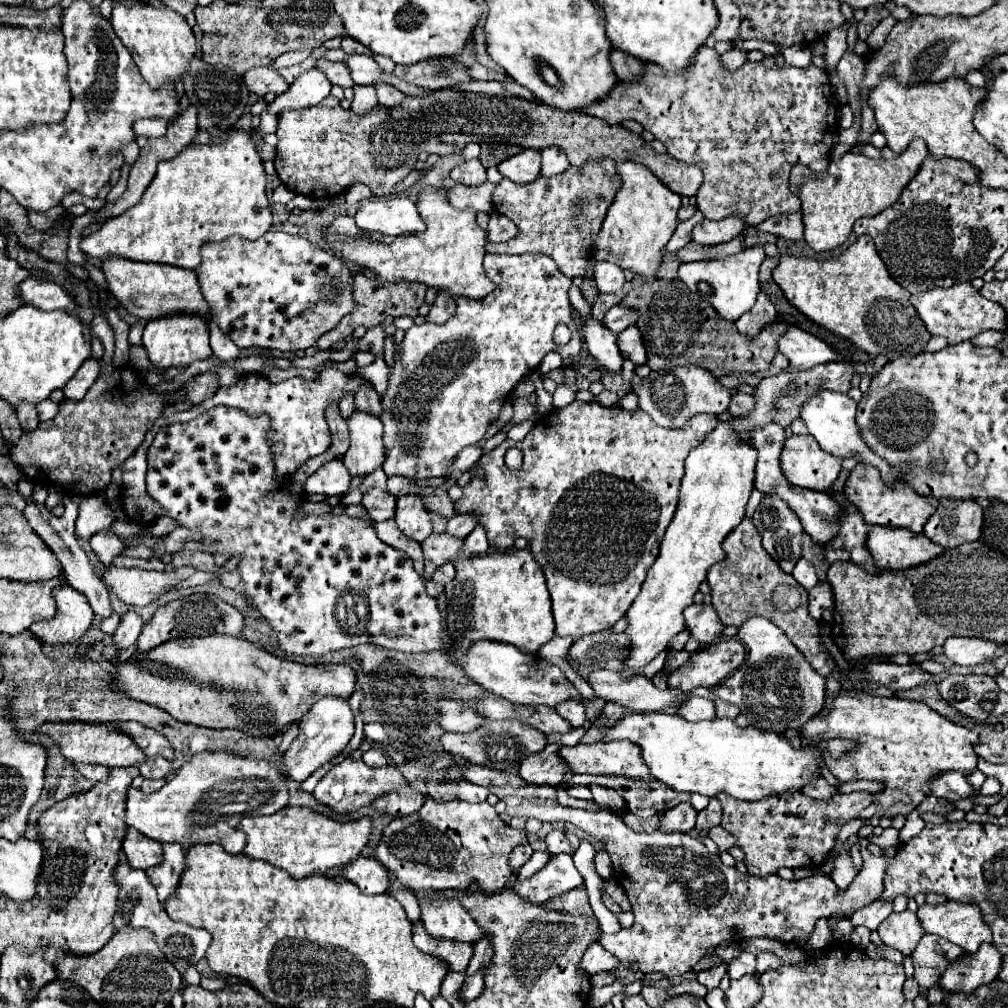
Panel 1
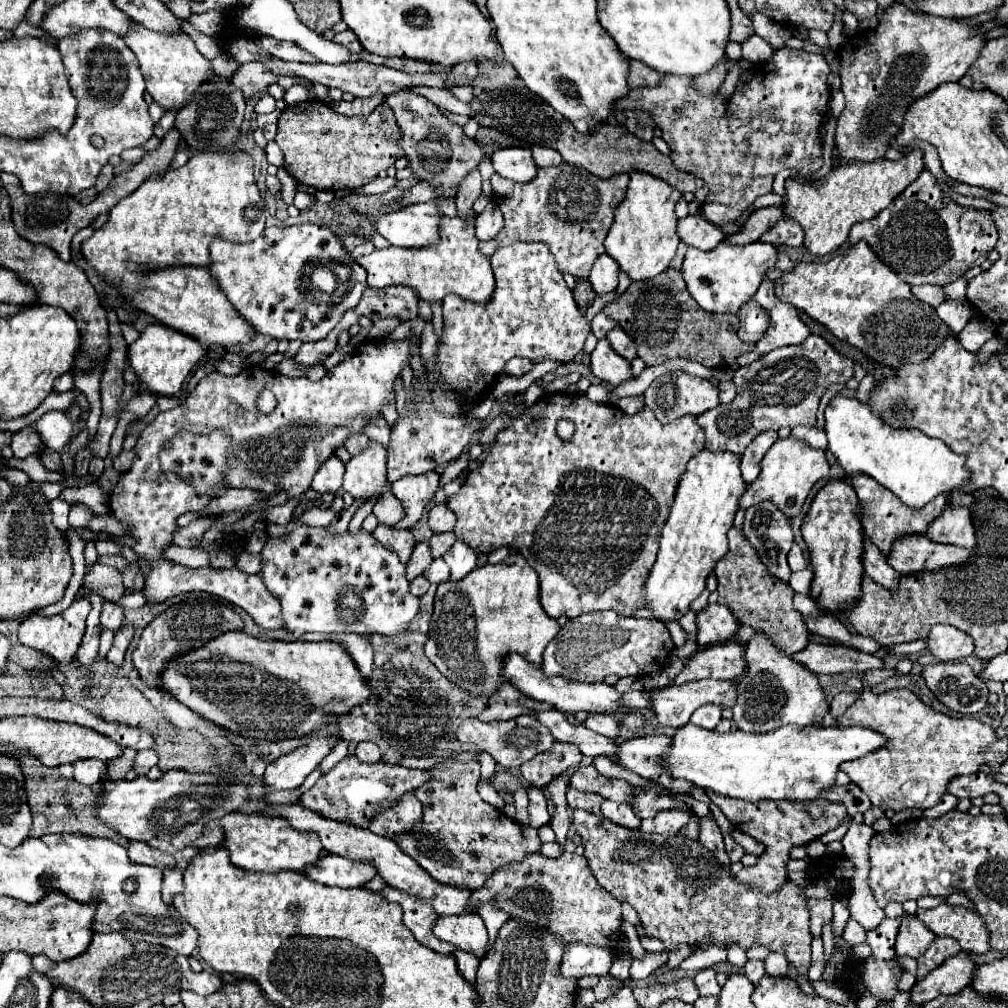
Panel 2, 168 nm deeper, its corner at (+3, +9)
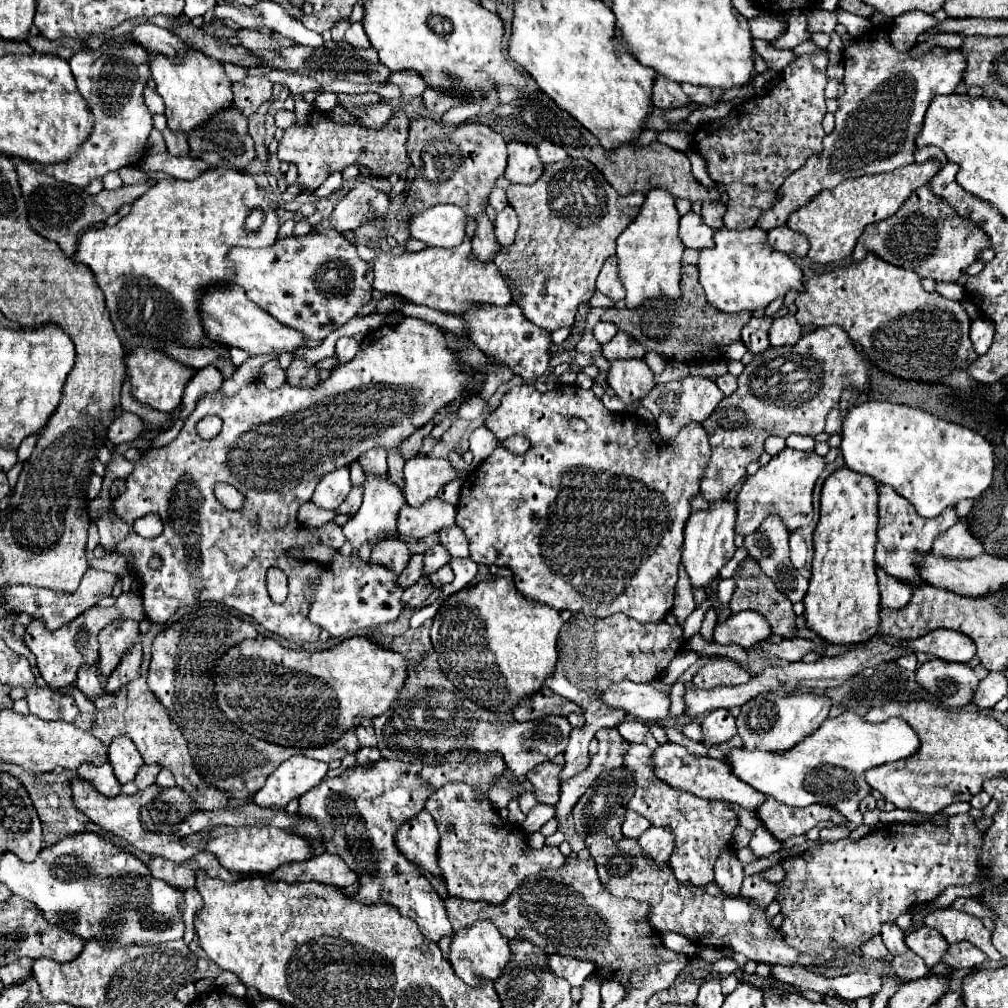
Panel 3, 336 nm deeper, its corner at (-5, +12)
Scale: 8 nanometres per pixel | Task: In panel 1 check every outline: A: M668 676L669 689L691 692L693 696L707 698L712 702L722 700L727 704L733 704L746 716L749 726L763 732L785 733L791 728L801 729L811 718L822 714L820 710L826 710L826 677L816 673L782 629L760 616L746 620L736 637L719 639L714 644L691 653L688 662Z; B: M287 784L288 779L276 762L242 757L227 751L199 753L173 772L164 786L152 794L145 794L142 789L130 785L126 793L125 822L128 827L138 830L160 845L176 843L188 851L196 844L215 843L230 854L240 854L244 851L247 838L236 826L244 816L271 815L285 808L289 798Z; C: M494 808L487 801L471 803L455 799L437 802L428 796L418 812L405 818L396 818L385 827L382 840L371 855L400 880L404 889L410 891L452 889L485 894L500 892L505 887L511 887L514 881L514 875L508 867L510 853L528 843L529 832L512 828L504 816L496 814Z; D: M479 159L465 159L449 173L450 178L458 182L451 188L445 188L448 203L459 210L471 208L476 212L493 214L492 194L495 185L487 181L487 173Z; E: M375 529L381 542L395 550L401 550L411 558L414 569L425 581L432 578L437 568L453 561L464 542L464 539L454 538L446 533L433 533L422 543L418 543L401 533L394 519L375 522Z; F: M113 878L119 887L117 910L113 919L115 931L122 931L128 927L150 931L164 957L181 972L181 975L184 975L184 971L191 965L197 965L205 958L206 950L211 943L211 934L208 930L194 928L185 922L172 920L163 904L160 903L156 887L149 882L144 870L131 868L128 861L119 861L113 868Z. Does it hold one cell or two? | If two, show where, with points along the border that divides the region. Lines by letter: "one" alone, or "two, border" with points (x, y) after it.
A: two, border (736, 637), (745, 648), (743, 664), (712, 688), (698, 686), (690, 691)
B: one
C: one
D: two, border (486, 181), (474, 186), (458, 183)
E: two, border (421, 543), (422, 559), (422, 575)
F: one

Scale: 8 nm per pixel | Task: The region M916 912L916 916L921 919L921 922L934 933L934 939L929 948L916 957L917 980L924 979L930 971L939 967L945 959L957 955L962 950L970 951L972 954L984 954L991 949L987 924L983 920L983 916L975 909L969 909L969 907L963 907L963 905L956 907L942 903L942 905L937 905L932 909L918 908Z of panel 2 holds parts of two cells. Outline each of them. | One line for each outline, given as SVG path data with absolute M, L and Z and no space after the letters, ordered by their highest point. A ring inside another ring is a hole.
M942 903L932 909L918 908L916 912L934 936L953 937L961 944L962 950L984 954L991 949L987 924L975 909Z
M934 936L929 948L916 957L917 980L924 979L930 971L939 967L945 959L957 955L960 951L962 951L961 944L953 937Z

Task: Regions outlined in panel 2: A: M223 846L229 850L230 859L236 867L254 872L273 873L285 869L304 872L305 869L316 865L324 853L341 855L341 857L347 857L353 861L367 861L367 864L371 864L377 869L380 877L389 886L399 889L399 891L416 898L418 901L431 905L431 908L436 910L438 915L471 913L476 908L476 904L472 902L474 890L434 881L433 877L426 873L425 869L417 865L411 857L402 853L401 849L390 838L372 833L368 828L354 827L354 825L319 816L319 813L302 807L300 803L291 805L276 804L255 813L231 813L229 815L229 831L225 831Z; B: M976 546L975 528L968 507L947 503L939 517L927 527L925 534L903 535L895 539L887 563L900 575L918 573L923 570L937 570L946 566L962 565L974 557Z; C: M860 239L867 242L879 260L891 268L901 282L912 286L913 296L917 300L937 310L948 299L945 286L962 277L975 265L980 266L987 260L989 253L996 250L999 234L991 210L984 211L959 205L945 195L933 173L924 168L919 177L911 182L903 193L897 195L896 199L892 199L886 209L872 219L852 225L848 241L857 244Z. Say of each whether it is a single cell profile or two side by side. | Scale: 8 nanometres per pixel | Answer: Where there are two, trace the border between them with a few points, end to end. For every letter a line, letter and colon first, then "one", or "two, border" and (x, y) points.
A: two, border (261, 812), (268, 815), (282, 815), (295, 828), (312, 830), (320, 840), (325, 852)
B: two, border (923, 534), (930, 540), (957, 544), (973, 550)
C: two, border (912, 286), (927, 283), (943, 288)

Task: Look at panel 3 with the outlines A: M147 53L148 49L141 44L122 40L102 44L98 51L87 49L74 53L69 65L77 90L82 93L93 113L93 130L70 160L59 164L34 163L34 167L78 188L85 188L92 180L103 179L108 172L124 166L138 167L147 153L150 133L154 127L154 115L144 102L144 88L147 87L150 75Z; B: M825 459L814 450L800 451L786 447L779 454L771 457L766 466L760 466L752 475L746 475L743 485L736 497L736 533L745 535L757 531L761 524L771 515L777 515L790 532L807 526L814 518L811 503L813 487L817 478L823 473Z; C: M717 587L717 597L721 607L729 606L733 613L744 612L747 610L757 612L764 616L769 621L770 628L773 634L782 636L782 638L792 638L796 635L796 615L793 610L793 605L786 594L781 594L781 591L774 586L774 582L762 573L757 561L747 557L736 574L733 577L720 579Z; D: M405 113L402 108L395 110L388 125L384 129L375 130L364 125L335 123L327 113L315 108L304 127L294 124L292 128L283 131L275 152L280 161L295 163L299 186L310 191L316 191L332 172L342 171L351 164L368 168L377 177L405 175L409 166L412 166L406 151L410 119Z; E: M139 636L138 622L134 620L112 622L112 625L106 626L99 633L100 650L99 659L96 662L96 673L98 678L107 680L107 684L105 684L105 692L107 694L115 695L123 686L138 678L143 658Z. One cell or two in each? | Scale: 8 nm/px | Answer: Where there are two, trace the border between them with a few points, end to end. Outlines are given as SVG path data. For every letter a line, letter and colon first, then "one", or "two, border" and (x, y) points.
A: one
B: one
C: two, border (732, 577), (735, 582), (735, 588), (728, 604)
D: one
E: two, border (139, 643), (123, 657), (107, 679)

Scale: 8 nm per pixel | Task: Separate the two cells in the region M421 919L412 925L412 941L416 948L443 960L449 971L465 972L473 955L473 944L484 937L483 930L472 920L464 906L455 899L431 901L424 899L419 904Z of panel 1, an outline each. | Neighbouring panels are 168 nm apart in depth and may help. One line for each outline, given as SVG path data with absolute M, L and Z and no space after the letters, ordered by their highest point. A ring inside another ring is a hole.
M424 899L418 908L421 922L424 923L426 932L433 938L473 945L484 937L480 926L455 899L440 899L440 901Z
M421 919L412 925L412 941L416 948L443 960L449 971L465 972L473 955L473 945L464 942L439 940L426 932Z

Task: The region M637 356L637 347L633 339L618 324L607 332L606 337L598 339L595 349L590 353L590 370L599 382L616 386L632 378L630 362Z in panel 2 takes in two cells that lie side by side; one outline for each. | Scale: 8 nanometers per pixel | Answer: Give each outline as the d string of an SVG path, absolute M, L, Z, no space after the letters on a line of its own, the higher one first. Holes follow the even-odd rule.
M619 324L613 327L611 331L608 331L607 336L612 349L619 353L621 357L630 362L637 358L637 347L633 342L633 339L629 337L629 334L627 334L626 331L620 328Z
M608 336L598 339L590 357L590 370L599 382L616 386L632 378L630 361L612 349Z

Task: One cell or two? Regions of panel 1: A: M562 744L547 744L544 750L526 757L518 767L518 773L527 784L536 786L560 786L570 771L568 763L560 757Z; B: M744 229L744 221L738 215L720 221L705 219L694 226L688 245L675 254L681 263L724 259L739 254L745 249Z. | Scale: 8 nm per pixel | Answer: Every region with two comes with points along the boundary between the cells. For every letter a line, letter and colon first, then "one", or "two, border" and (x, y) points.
A: one
B: two, border (741, 234), (715, 245), (704, 245), (693, 240), (691, 241)

